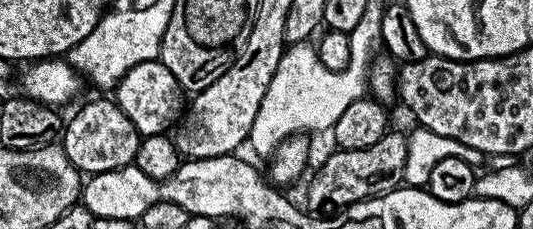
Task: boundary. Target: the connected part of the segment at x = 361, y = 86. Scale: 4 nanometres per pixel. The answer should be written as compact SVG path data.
M291 44L280 59L280 67L276 67L276 75L272 75L272 83L268 83L268 91L264 91L264 103L260 103L260 111L256 111L256 123L252 123L248 138L249 148L254 148L262 159L266 159L285 137L315 135L321 129L333 130L347 100L363 96L367 89L365 60L355 60L344 71L328 71L328 67L320 63L313 44Z

